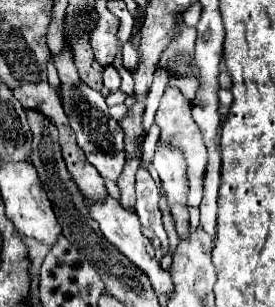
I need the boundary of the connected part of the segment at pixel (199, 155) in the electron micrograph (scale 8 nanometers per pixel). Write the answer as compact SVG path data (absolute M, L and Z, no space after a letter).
M169 86L161 98L161 106L157 110L155 122L161 128L161 138L159 142L173 142L173 146L181 146L185 160L187 160L187 174L189 174L189 204L191 206L199 206L201 196L203 196L203 178L205 178L205 166L207 166L207 148L203 144L201 132L197 130L197 124L193 122L191 116L191 102L181 94L179 88Z

